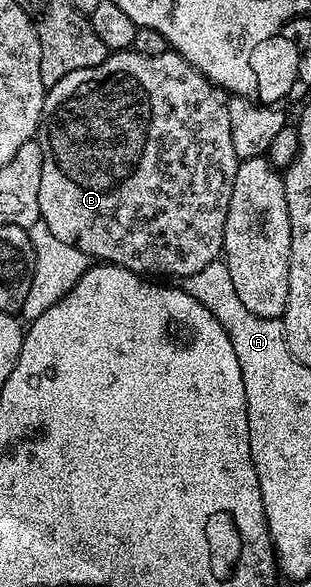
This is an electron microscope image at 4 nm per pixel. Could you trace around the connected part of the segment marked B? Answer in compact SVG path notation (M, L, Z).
M116 50L98 66L74 70L74 74L66 74L66 78L47 89L38 129L38 143L42 150L42 186L38 186L38 206L40 218L46 222L46 226L50 226L51 232L61 242L66 242L66 246L82 250L89 258L117 264L141 274L165 272L168 276L183 278L196 274L204 266L221 259L226 226L224 213L228 210L230 194L234 190L234 174L238 159L230 128L230 114L225 111L223 103L215 104L212 101L213 88L212 81L204 77L193 64L186 62L186 58L177 52L169 50L166 54L157 54L155 58L150 58L146 54L138 54L131 50Z

